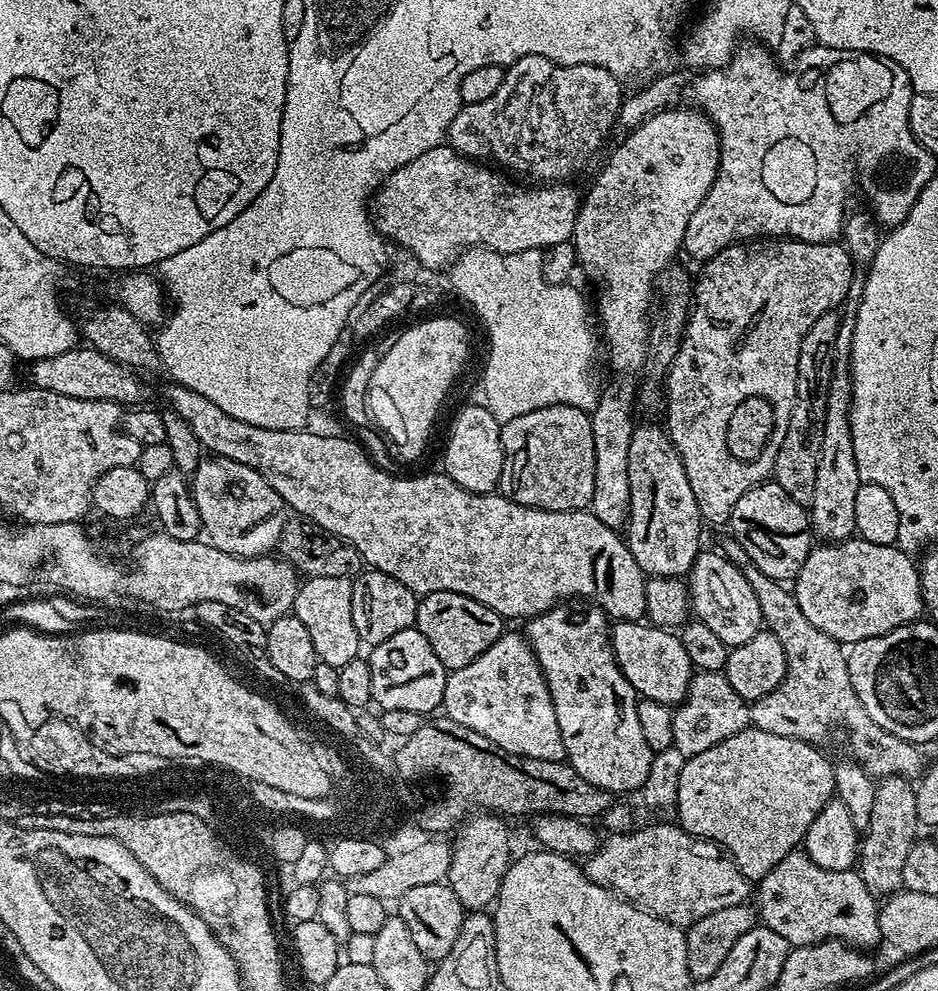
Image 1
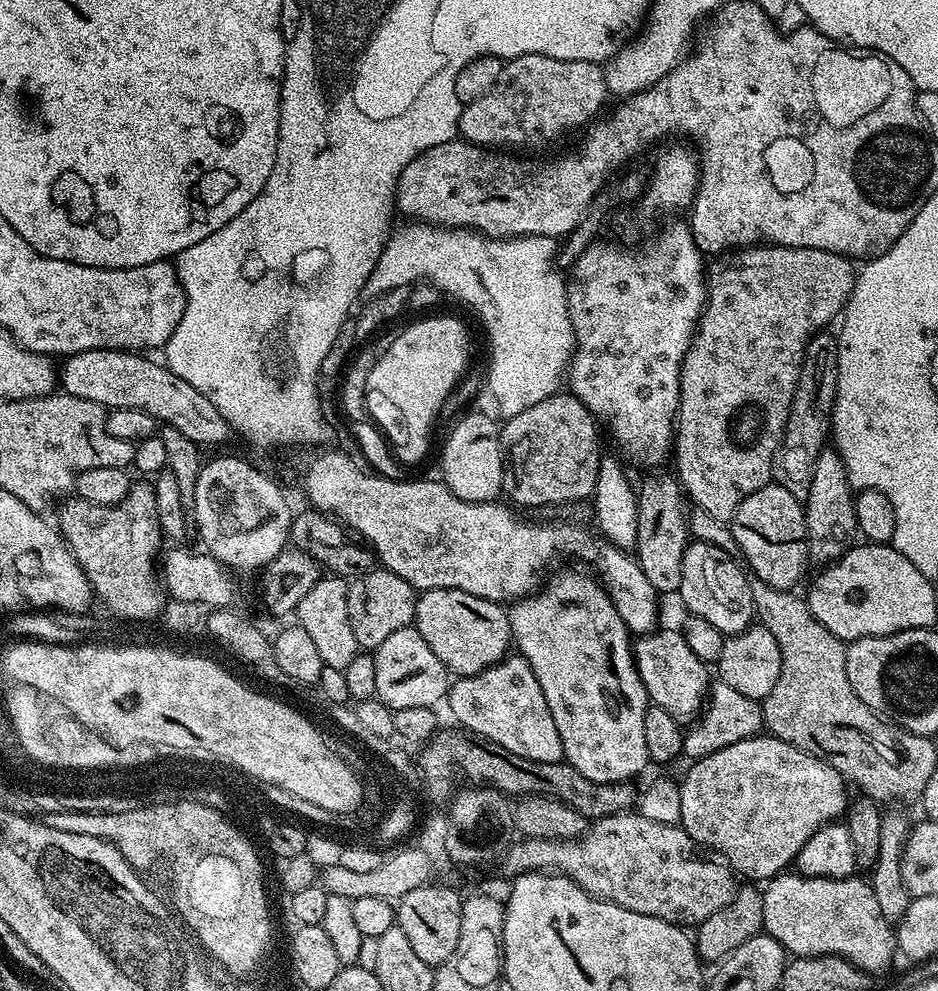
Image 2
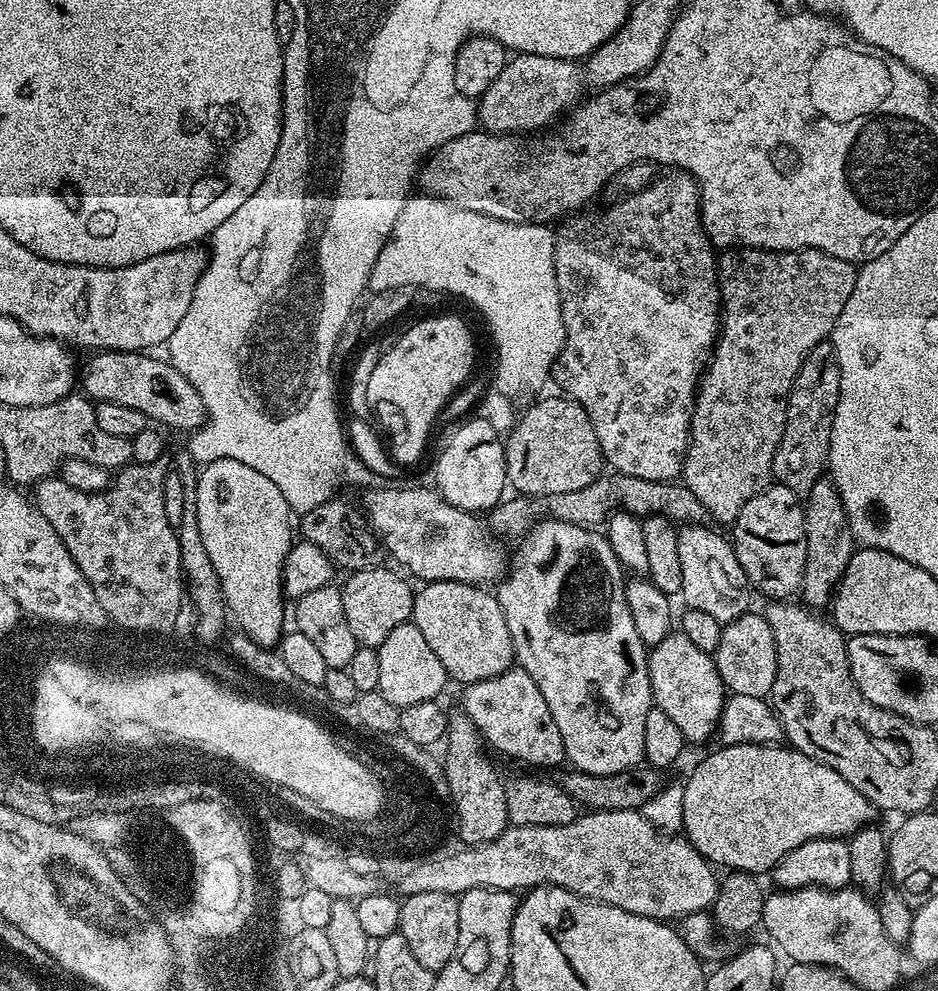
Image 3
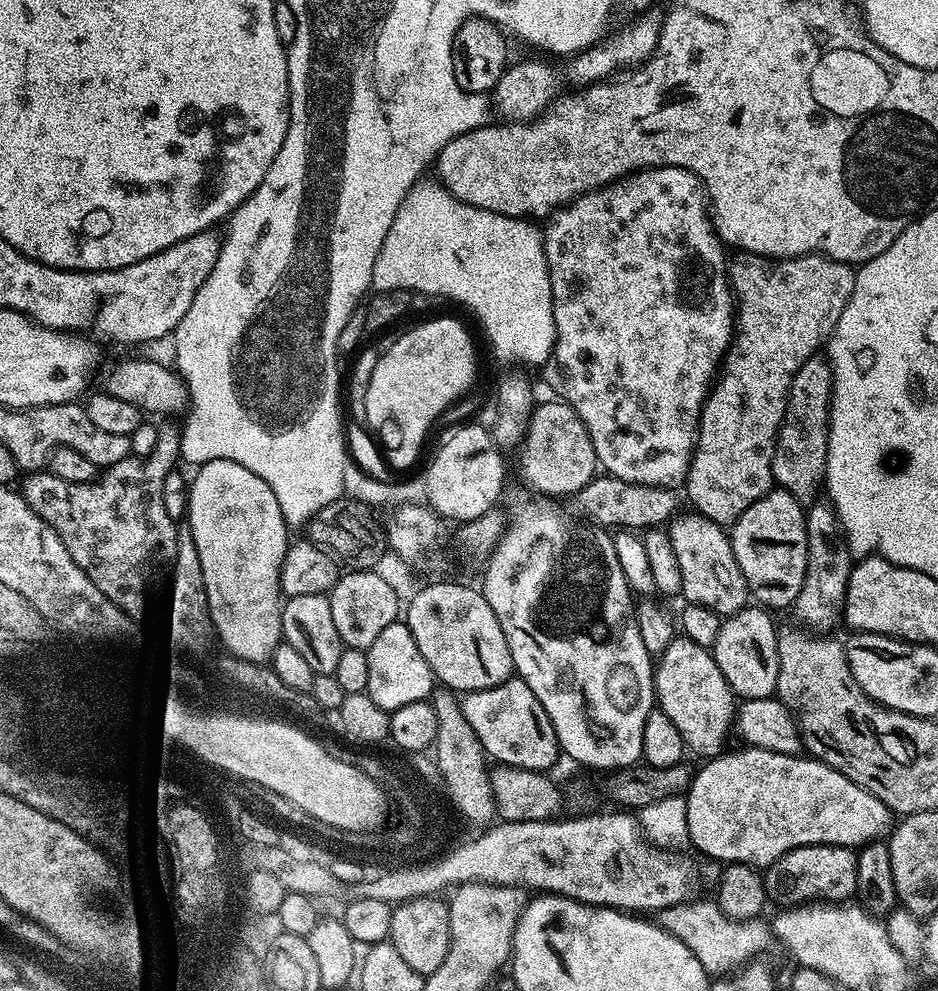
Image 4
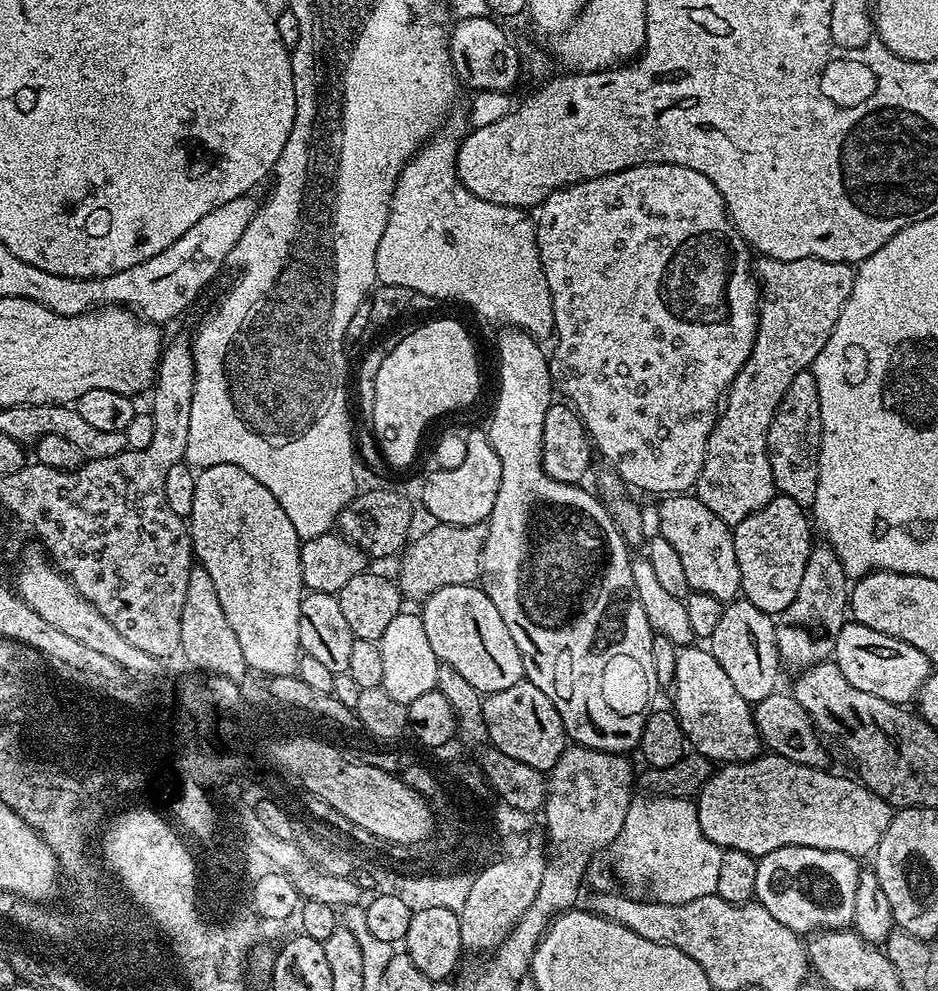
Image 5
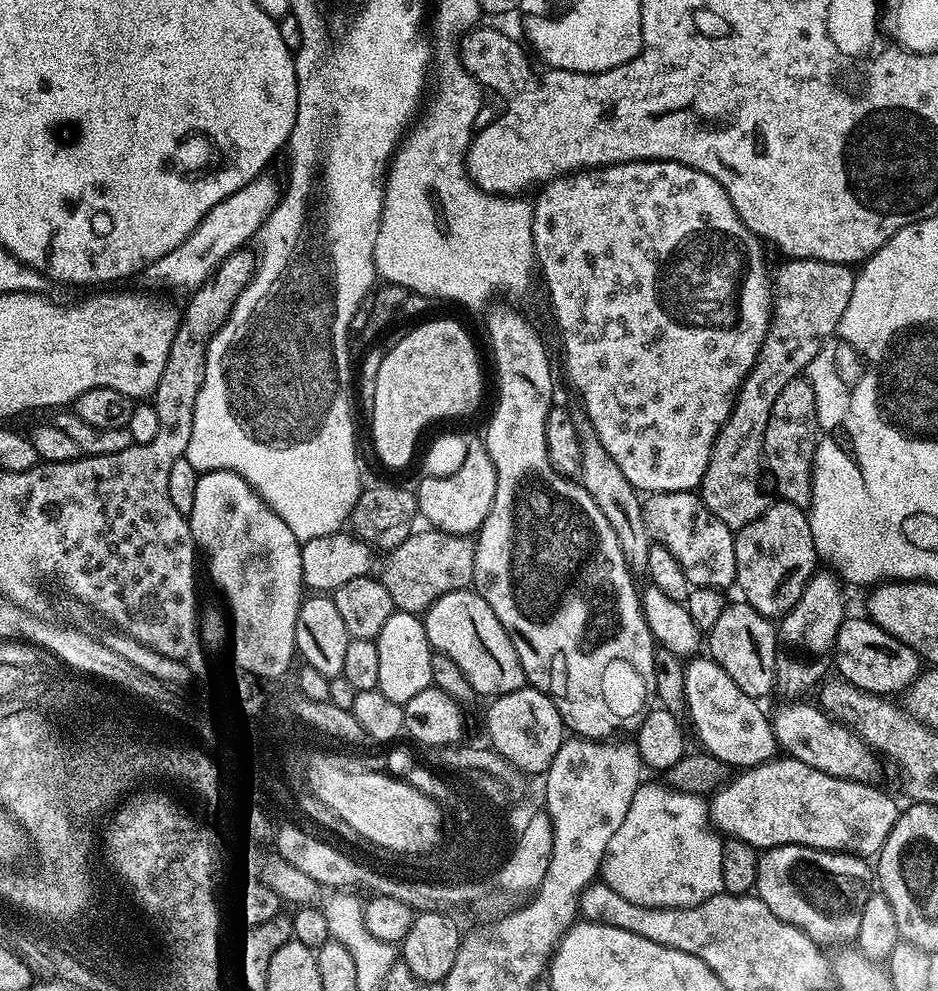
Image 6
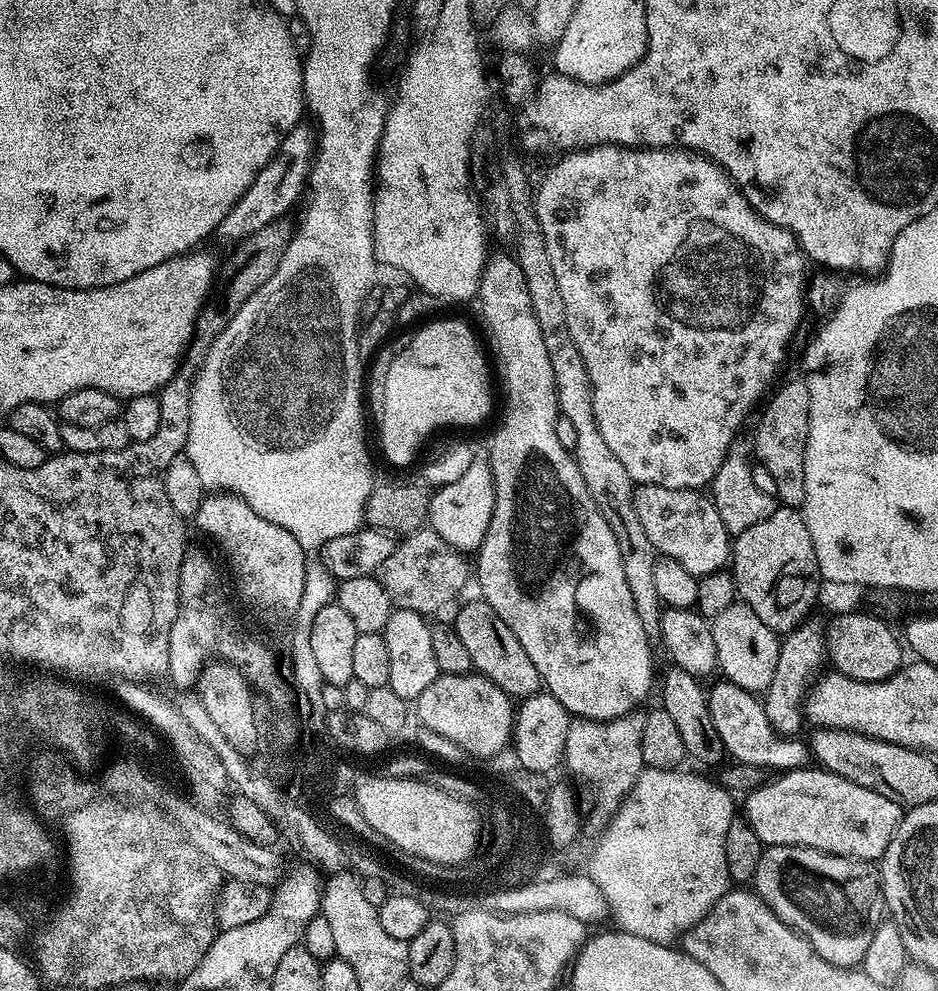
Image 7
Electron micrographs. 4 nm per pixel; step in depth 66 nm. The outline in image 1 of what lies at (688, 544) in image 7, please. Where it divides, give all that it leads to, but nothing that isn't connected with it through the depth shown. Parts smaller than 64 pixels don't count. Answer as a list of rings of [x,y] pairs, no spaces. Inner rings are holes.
[[[720,550],[701,551],[694,566],[688,571],[686,583],[691,615],[705,623],[711,633],[718,634],[729,650],[742,646],[742,642],[750,642],[750,638],[754,638],[754,634],[764,628],[758,594],[754,594],[750,582],[746,582],[737,566],[728,561]]]

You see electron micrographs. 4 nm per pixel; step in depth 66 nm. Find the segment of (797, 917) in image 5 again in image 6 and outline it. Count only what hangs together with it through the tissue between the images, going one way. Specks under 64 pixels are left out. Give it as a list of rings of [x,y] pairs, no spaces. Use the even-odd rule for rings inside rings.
[[[783,844],[759,853],[758,878],[754,889],[766,906],[782,922],[790,922],[795,928],[801,928],[815,944],[851,945],[862,923],[862,906],[866,906],[870,889],[874,884],[874,872],[867,859],[843,852],[825,852],[822,848],[808,848],[804,844]]]

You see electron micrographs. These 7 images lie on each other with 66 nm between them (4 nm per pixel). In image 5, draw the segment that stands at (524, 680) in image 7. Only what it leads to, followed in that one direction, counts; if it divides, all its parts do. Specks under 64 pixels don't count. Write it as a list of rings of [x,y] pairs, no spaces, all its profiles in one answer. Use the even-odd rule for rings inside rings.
[[[466,584],[440,588],[423,601],[421,608],[426,638],[437,661],[452,666],[481,695],[508,690],[525,679],[518,648],[498,610],[481,587]]]

